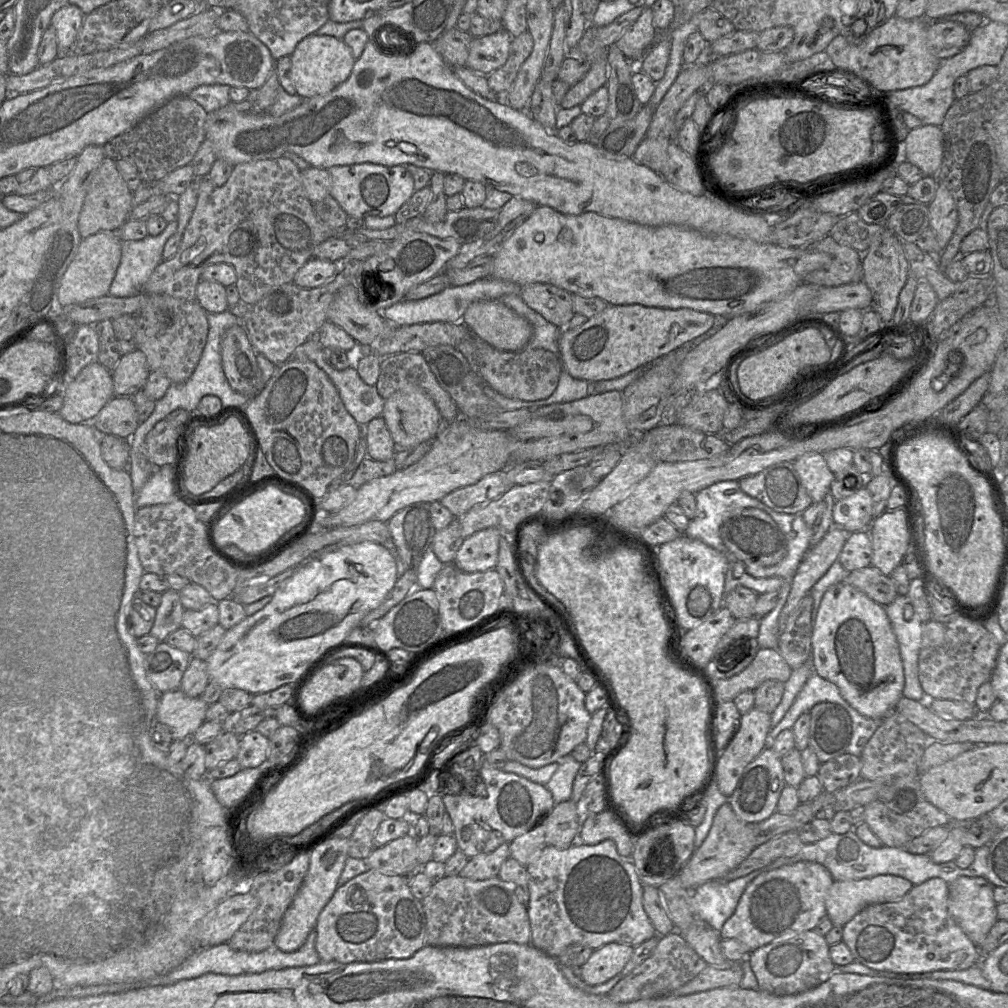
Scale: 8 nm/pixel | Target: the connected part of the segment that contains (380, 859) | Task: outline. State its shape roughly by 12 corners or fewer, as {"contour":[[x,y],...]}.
{"contour":[[404,835],[375,848],[369,869],[402,875],[421,868],[417,837]]}

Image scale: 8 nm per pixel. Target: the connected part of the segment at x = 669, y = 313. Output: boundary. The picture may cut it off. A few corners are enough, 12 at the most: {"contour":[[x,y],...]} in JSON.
{"contour":[[608,305],[562,329],[562,368],[614,379],[699,337],[713,314]]}

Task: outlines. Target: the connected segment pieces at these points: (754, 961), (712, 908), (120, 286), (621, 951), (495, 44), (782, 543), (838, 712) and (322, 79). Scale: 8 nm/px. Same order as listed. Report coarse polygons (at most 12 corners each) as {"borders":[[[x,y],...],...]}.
{"borders":[[[825,937],[777,938],[746,958],[760,990],[793,995],[833,974]],[[764,867],[691,890],[698,917],[719,932]],[[177,230],[122,241],[121,259],[108,290],[130,297],[163,261],[165,243]],[[611,942],[580,967],[582,980],[602,984],[621,972],[634,948]],[[512,36],[472,38],[465,67],[489,75],[507,61]],[[745,508],[720,536],[745,565],[774,566],[787,540],[772,517]],[[820,702],[809,713],[808,746],[820,763],[845,754],[847,710]],[[310,34],[290,55],[302,98],[346,81],[355,63],[342,39]]]}

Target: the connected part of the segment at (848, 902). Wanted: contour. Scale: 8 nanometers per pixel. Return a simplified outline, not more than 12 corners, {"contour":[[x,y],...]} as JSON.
{"contour":[[896,875],[834,881],[827,917],[844,926],[914,885]]}

